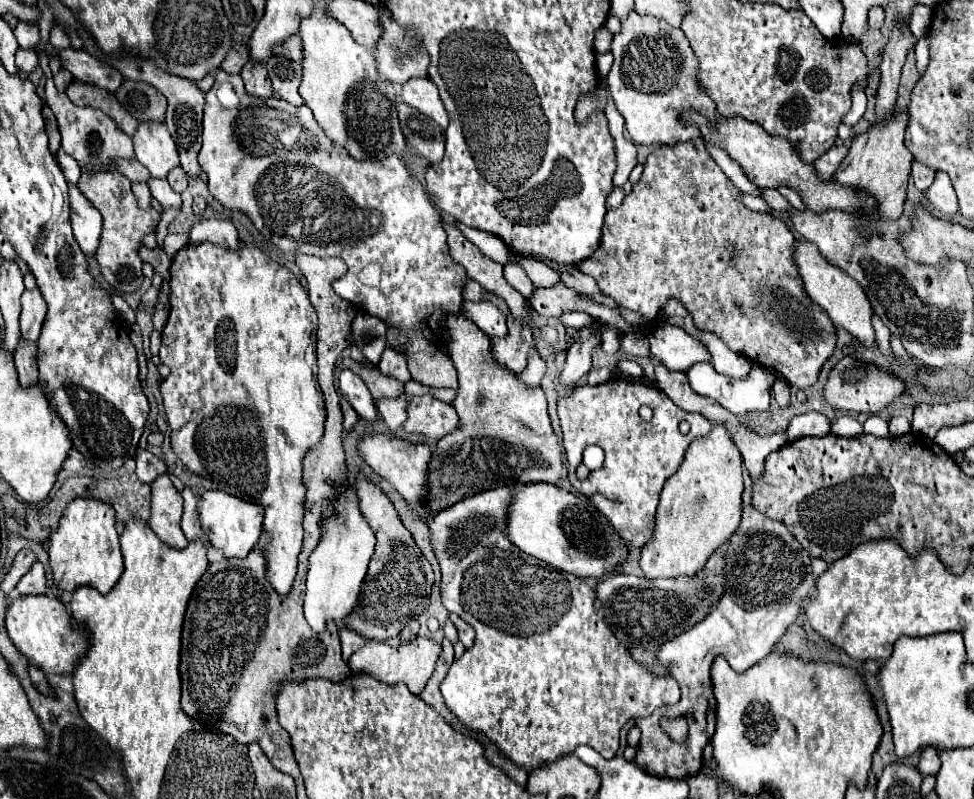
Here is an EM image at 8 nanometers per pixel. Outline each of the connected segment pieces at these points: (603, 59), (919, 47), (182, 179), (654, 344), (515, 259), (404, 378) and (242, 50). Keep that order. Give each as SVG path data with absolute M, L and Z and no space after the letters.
M596 53L596 69L600 77L606 77L612 67L612 53Z
M925 35L922 37L915 46L916 67L919 75L922 76L929 63L929 39Z
M176 167L176 169L172 169L170 173L168 173L168 183L170 183L170 187L176 191L176 193L182 193L184 189L186 189L186 171L182 169L182 167Z
M658 325L648 339L650 353L664 361L664 365L672 371L688 371L696 363L710 361L710 351L706 345L676 325Z
M508 253L508 261L510 263L518 263L524 267L526 275L530 277L530 281L538 287L550 287L550 285L556 285L558 283L558 271L556 269L550 269L548 265L536 261L534 257L522 257L522 255L516 255L516 253Z
M386 347L380 363L378 363L380 371L384 375L390 375L402 383L410 381L410 371L408 371L408 363L406 363L406 355L403 355L399 350L392 347Z
M234 41L232 49L228 51L226 59L222 61L220 69L226 71L226 73L240 73L240 69L244 67L244 63L250 61L250 53L248 53L248 47L244 43L238 43Z

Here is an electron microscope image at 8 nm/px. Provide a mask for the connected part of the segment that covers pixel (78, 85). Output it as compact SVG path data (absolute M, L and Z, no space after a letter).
M72 81L66 89L66 95L76 105L88 105L88 107L104 111L126 135L132 135L136 131L138 121L120 105L120 101L116 99L114 93L104 91L96 85L88 85L88 83L82 83L82 81Z

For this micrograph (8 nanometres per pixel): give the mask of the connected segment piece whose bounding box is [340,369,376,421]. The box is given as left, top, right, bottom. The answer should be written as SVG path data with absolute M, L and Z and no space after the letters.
M342 369L342 373L340 373L340 391L350 401L350 405L354 407L354 411L360 417L364 417L368 421L376 419L376 407L374 407L374 399L370 395L368 387L350 369Z

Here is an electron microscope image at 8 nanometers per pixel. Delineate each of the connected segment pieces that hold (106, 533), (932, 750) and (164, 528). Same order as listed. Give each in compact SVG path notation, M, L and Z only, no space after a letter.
M76 497L72 503L68 503L68 507L64 509L60 521L58 521L58 529L50 535L50 547L48 547L48 555L50 555L50 565L54 569L54 583L64 589L64 591L76 591L82 585L92 585L96 587L100 593L108 593L120 579L122 571L124 571L124 561L122 561L122 553L120 553L120 541L118 541L118 533L114 527L114 509L110 503L102 501L102 499L94 499L94 497Z
M926 747L922 751L922 757L920 757L920 763L918 763L918 769L922 775L936 775L938 769L940 769L940 757L938 757L938 747Z
M164 473L152 481L152 515L148 519L156 535L174 549L184 549L188 545L182 529L182 493L172 485L170 477Z

